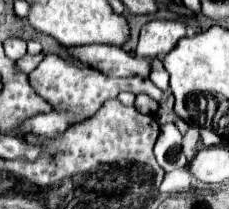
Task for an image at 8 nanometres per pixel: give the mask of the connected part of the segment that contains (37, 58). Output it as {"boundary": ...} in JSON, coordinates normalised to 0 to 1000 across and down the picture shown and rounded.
{"boundary":[[[179,249],[166,263],[140,268],[131,258],[114,258],[105,278],[92,278],[70,297],[70,325],[92,344],[114,344],[127,354],[166,306],[192,282],[197,254]]]}

